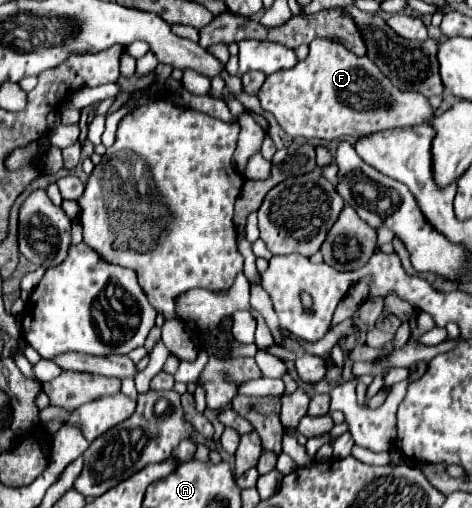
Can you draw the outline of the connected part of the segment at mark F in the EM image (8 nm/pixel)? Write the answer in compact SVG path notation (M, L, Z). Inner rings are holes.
M315 39L309 45L309 57L305 61L299 61L291 71L269 75L257 97L263 111L271 113L287 135L325 143L341 141L343 137L361 139L397 127L423 125L425 119L433 115L427 97L397 89L369 57L357 57L331 39Z

